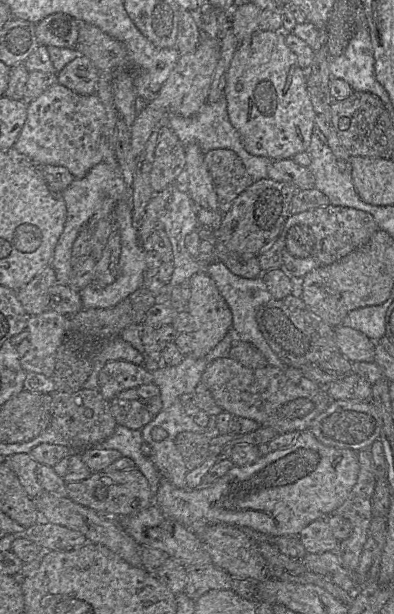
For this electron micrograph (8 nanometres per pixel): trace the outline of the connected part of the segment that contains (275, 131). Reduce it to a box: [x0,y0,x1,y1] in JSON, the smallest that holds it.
[224,31,315,161]

